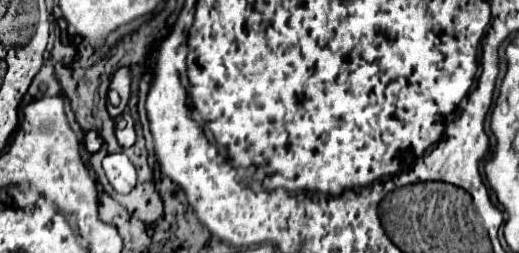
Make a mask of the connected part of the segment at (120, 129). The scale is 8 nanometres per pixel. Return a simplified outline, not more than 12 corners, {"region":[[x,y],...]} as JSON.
{"region":[[115,118],[115,136],[123,148],[135,144],[133,118]]}

